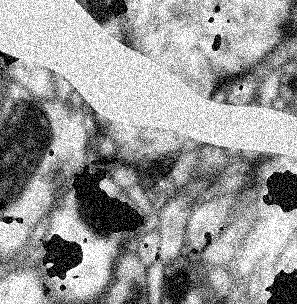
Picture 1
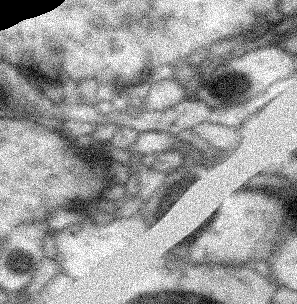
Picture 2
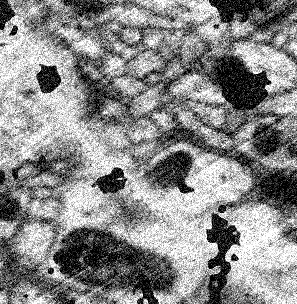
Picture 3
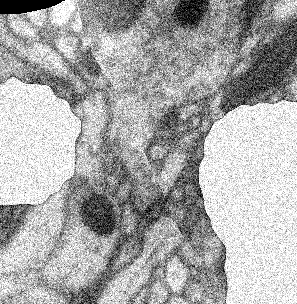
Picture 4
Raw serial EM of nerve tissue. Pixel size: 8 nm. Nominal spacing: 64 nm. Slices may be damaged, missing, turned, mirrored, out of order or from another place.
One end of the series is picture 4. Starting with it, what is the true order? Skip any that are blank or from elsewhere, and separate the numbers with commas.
4, 2, 1, 3

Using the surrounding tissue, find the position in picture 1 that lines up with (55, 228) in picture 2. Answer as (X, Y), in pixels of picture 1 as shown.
(83, 116)

